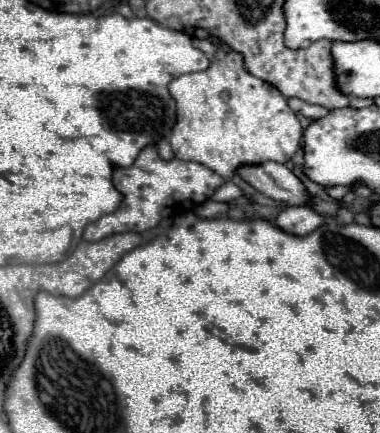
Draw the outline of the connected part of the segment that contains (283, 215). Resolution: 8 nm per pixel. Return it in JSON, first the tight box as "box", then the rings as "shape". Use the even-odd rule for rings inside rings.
{"box":[277,205,323,235],"shape":[[[295,205],[295,207],[285,207],[279,215],[277,215],[277,225],[293,235],[307,235],[313,229],[317,229],[321,225],[323,217],[319,213],[315,213],[311,207],[307,205]]]}

